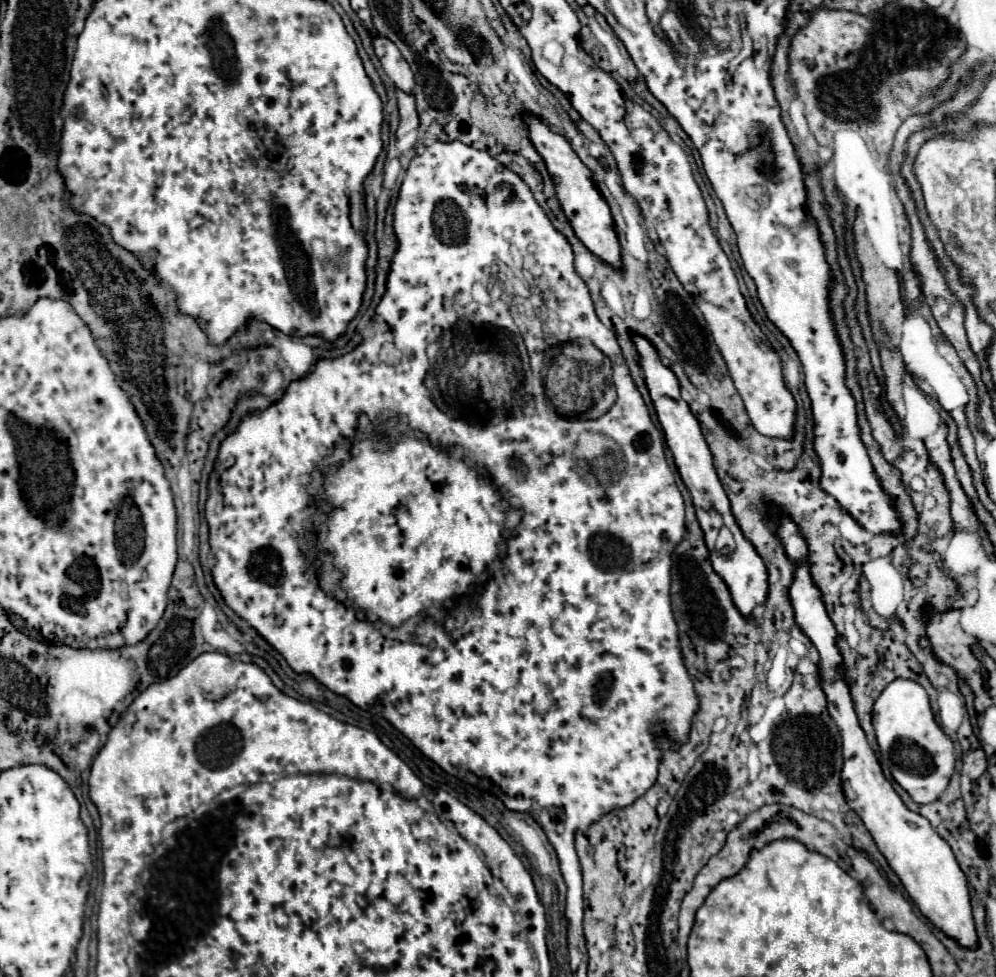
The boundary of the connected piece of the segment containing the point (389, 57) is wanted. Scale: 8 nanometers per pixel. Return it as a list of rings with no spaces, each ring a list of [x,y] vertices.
[[[374,37],[374,47],[386,75],[394,81],[394,85],[404,93],[412,93],[416,85],[414,73],[406,63],[406,59],[402,59],[398,47],[394,47],[394,43],[390,43],[388,39],[380,39],[380,37]]]

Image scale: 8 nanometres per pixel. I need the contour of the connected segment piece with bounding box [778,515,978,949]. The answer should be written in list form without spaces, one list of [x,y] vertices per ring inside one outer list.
[[[784,515],[778,517],[778,537],[782,539],[790,559],[796,563],[796,575],[794,575],[794,583],[790,587],[790,599],[794,605],[796,623],[810,637],[810,641],[814,643],[814,647],[820,653],[820,675],[822,675],[824,693],[828,697],[828,711],[842,731],[842,751],[844,751],[842,789],[844,789],[844,797],[846,797],[850,809],[860,815],[862,823],[866,825],[866,829],[874,837],[880,853],[886,857],[892,871],[900,877],[904,889],[908,891],[910,899],[916,903],[920,913],[924,917],[928,917],[944,935],[958,941],[962,947],[976,949],[978,935],[976,935],[976,927],[974,927],[966,875],[958,867],[958,861],[954,859],[954,853],[950,851],[950,845],[930,827],[928,819],[910,811],[902,803],[902,799],[896,795],[890,781],[884,777],[880,763],[878,763],[874,751],[870,749],[866,735],[858,723],[858,717],[856,717],[856,711],[854,711],[852,699],[850,699],[850,689],[848,689],[846,679],[842,677],[842,671],[840,671],[842,655],[836,647],[838,633],[836,633],[836,629],[824,609],[818,587],[810,579],[810,571],[808,571],[808,563],[806,563],[806,553],[808,553],[806,541],[802,539],[798,525]]]

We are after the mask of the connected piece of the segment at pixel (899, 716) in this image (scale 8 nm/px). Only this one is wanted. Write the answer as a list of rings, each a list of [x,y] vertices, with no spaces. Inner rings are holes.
[[[894,679],[874,701],[872,723],[876,729],[882,763],[890,769],[896,783],[916,803],[936,801],[948,787],[956,753],[952,739],[938,727],[934,719],[924,687],[910,679]]]

